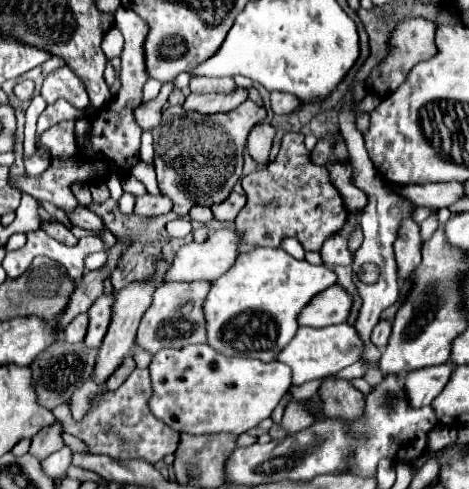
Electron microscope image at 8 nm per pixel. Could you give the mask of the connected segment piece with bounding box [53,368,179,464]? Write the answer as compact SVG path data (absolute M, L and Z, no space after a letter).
M135 368L129 378L115 390L103 392L91 402L89 412L82 420L75 421L67 404L61 404L53 410L55 418L61 422L63 431L77 438L81 438L89 452L93 454L107 454L115 460L133 460L141 458L149 464L159 462L163 456L173 454L179 444L179 434L171 430L165 422L159 422L147 402L151 398L151 378L147 368Z

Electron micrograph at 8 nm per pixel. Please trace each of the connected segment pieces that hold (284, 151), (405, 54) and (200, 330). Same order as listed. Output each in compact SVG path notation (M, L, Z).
M287 132L283 136L279 156L271 164L261 166L259 170L245 176L243 188L245 188L245 194L247 194L247 204L237 214L235 224L237 224L237 230L243 232L245 242L251 244L251 246L279 246L279 242L283 238L293 236L303 244L305 250L319 252L323 242L327 238L331 238L333 234L337 234L349 218L349 212L343 204L341 194L335 190L335 186L329 180L327 168L311 162L311 152L305 148L303 134L299 134L299 132Z
M417 18L417 20L405 20L403 24L399 24L395 30L393 30L393 36L391 36L391 52L389 56L377 66L373 68L371 76L369 76L369 90L381 98L385 98L387 94L391 94L393 90L397 90L407 74L411 72L411 68L423 60L429 60L433 54L437 54L437 46L435 46L435 30L437 26L429 20L423 20L423 18Z
M165 282L153 292L153 302L143 314L137 332L137 344L155 354L161 348L183 348L187 344L207 342L203 302L211 290L211 282Z

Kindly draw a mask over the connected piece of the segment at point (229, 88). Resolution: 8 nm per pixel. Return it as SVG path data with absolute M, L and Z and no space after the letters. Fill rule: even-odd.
M191 78L191 92L233 92L233 78Z

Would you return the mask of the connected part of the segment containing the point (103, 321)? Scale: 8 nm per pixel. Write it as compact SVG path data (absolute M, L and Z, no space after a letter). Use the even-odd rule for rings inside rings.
M113 294L99 296L91 308L89 308L89 330L85 336L85 344L89 348L99 348L103 342L103 336L107 334L109 322L111 322L111 306L115 302Z

